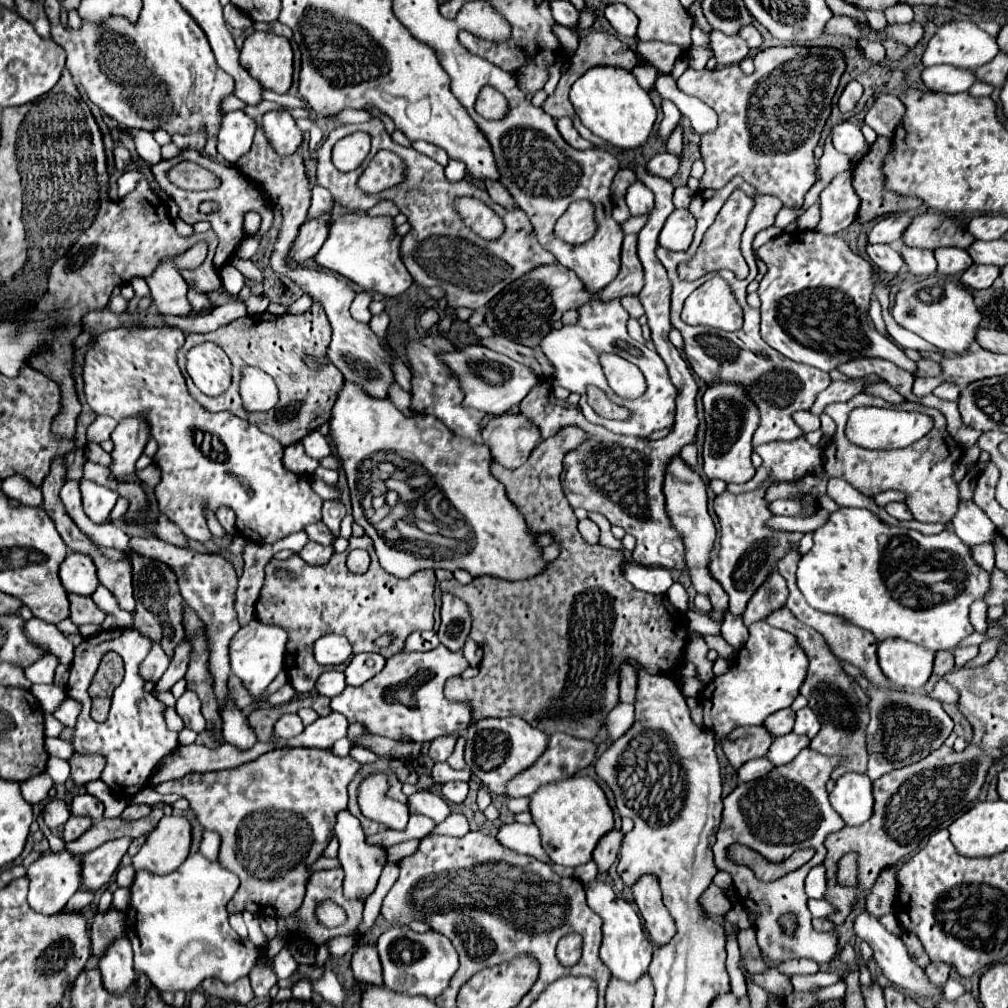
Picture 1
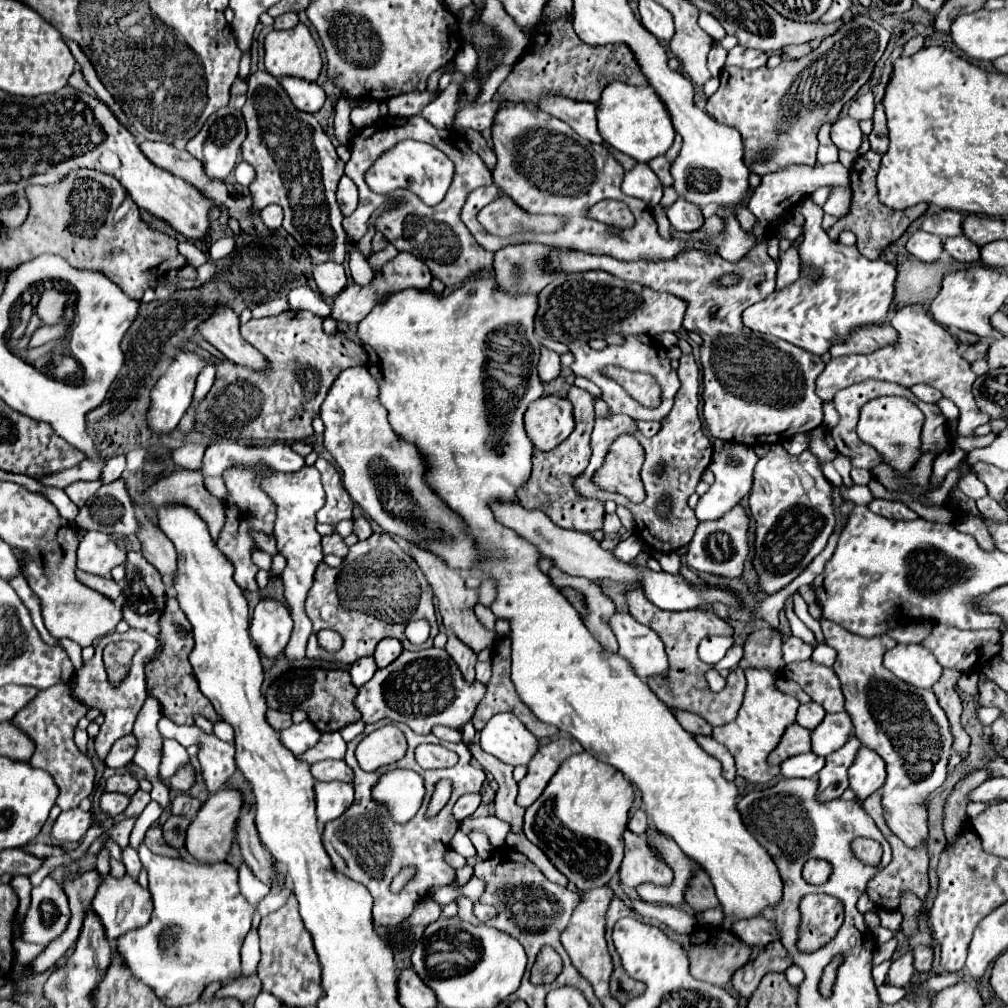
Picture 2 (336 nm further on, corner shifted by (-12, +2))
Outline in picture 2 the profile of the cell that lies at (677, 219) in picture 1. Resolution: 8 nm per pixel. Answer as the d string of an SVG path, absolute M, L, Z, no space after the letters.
M678 198L670 208L668 208L668 220L676 230L682 232L694 232L704 224L704 216L700 208L692 202L686 202L684 198Z

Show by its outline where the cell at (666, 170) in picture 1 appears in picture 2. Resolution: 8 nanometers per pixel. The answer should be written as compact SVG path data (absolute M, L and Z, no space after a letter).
M658 156L658 158L650 160L650 162L648 162L648 166L658 174L660 182L662 182L664 186L672 186L674 178L672 178L672 174L670 174L670 162L668 162L664 156Z

